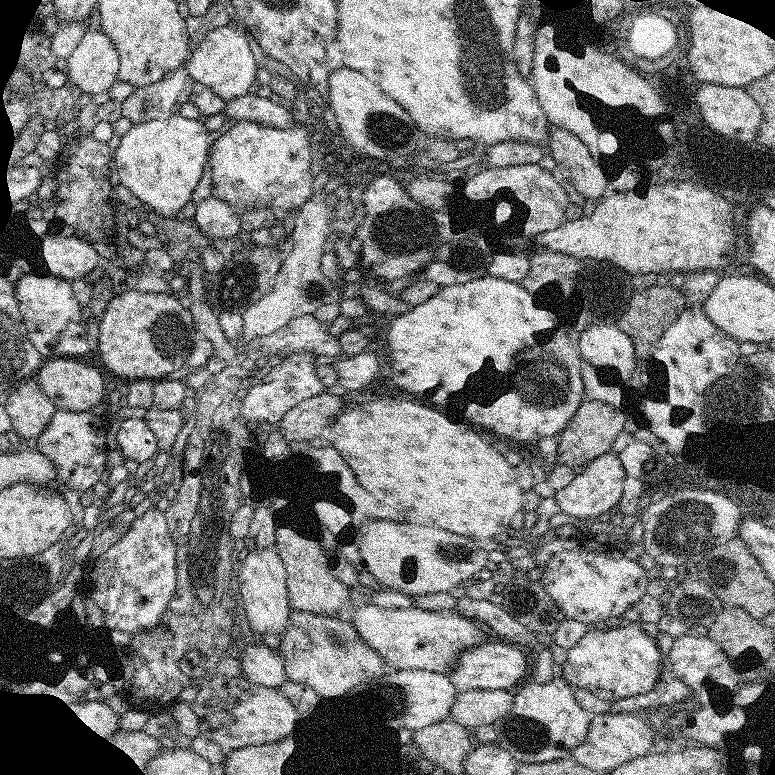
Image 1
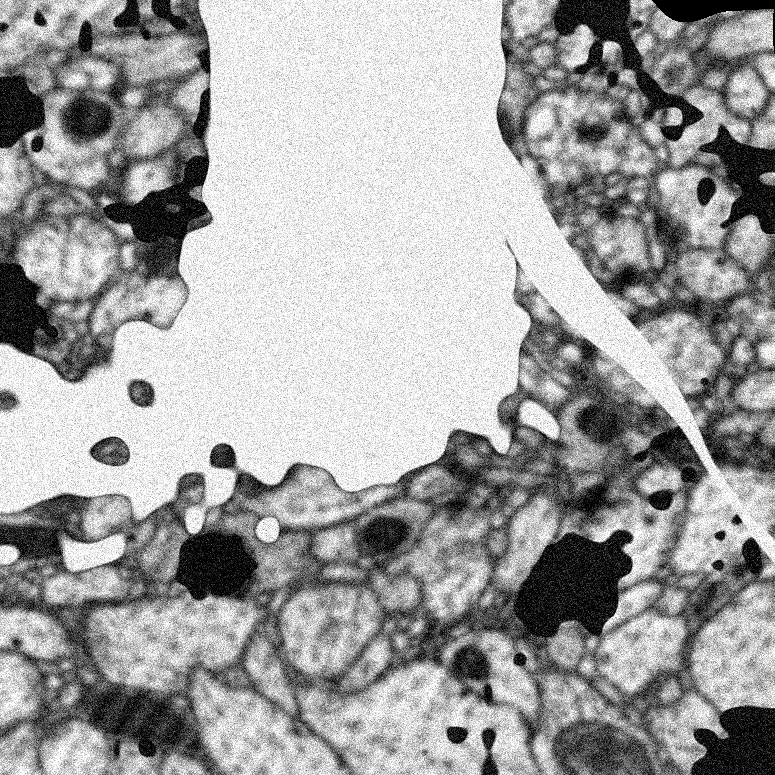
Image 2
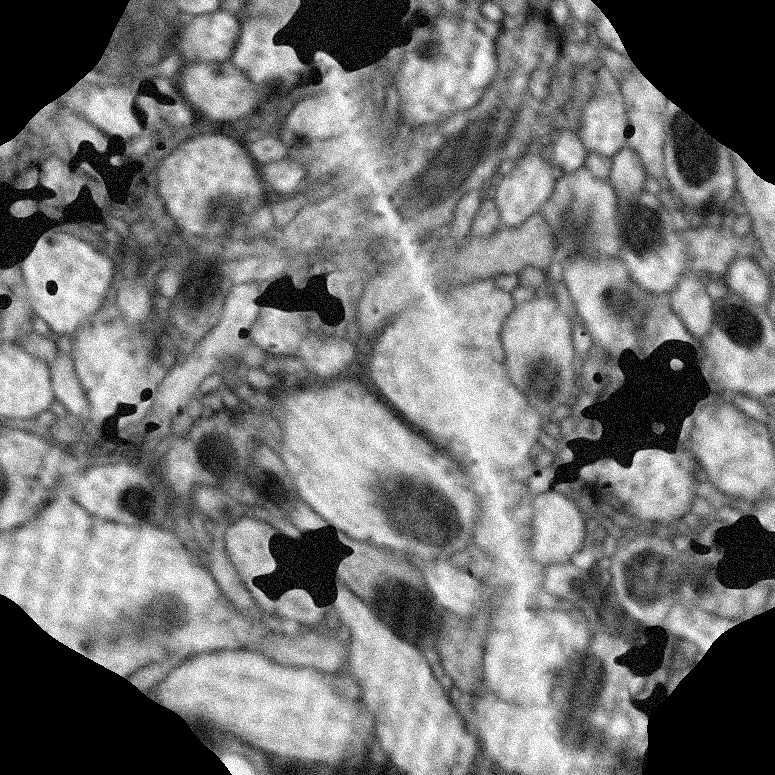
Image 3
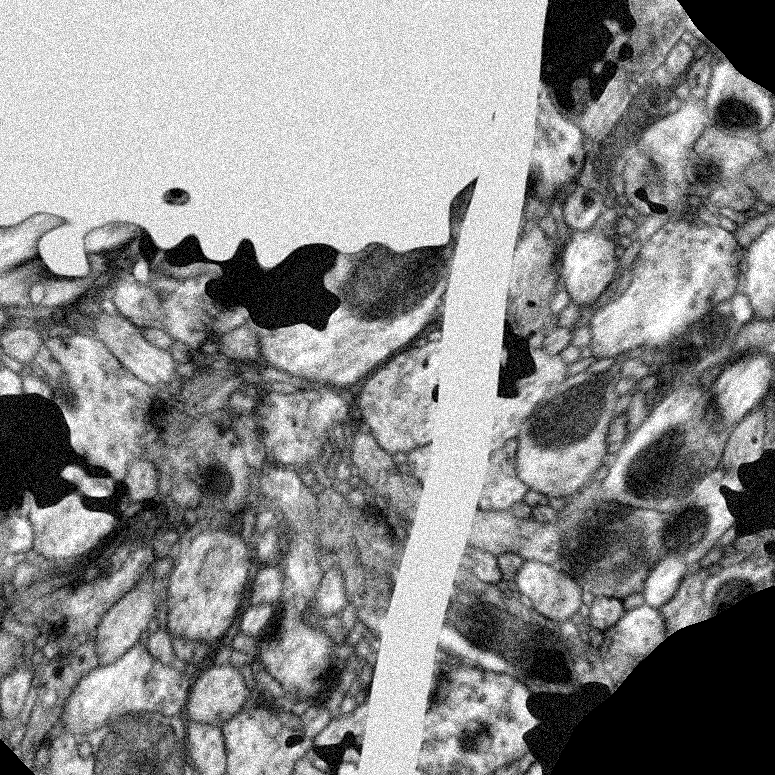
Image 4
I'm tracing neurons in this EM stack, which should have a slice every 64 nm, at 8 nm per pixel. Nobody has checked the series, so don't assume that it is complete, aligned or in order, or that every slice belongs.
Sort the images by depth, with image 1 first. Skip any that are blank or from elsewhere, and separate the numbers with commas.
1, 3, 2, 4

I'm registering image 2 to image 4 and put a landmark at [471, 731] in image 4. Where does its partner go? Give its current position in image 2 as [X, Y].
[591, 136]

